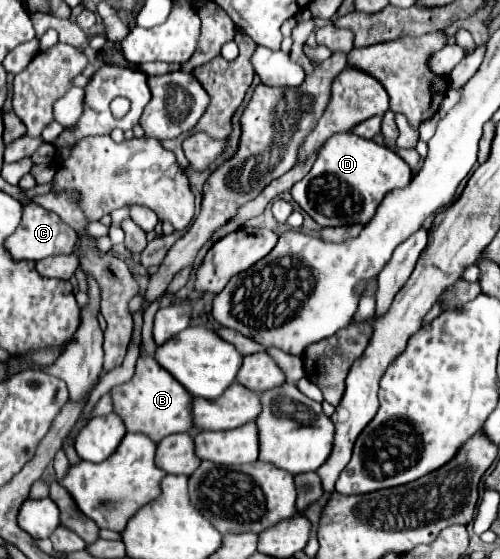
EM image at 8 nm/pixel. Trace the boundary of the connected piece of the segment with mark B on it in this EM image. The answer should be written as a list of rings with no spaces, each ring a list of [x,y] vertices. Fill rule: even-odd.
[[[140,356],[136,362],[136,372],[132,380],[128,380],[126,384],[114,386],[110,390],[110,398],[112,398],[114,414],[122,418],[128,432],[142,432],[154,442],[160,442],[160,438],[176,432],[192,434],[192,426],[194,426],[192,414],[190,414],[192,396],[152,356]]]

